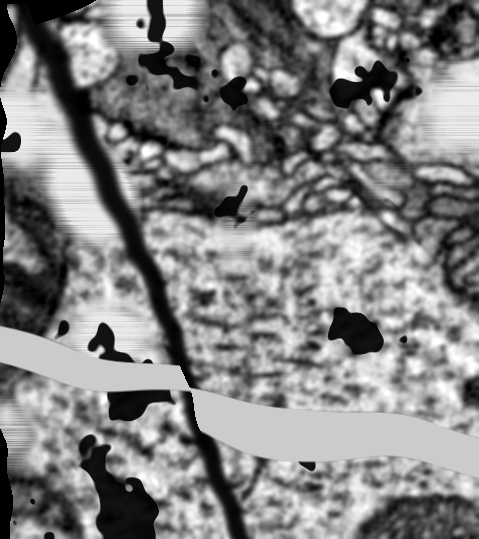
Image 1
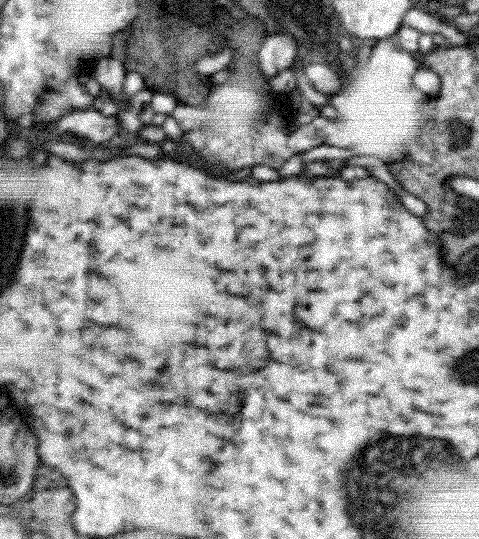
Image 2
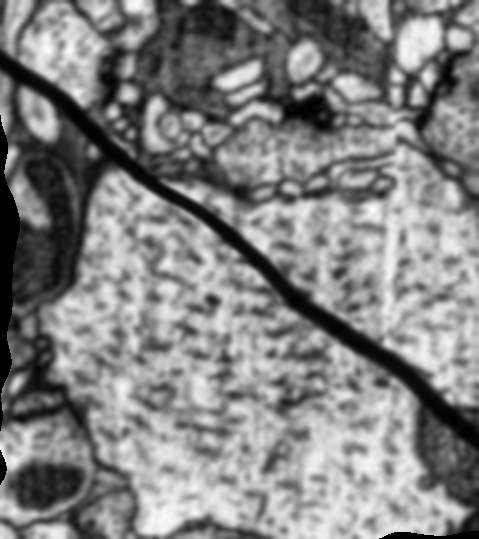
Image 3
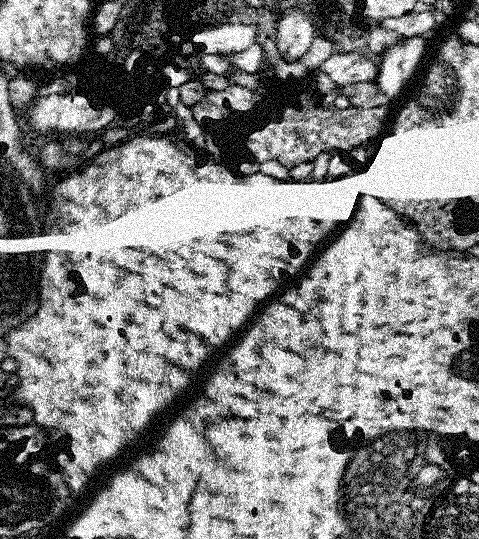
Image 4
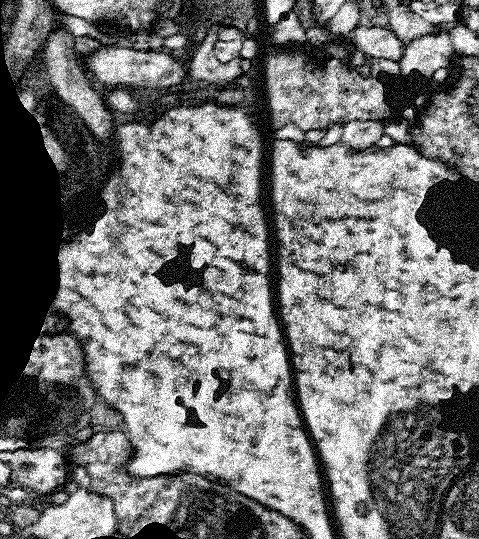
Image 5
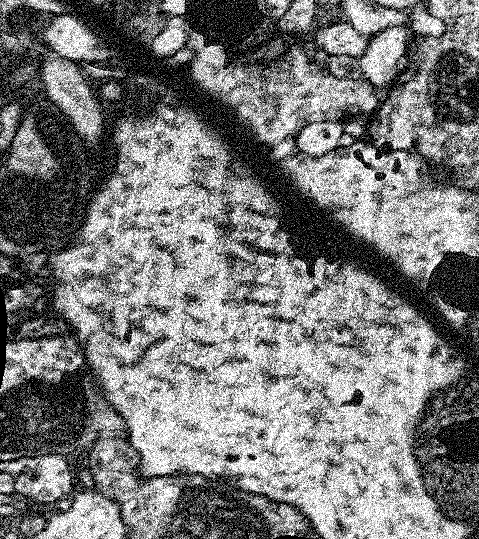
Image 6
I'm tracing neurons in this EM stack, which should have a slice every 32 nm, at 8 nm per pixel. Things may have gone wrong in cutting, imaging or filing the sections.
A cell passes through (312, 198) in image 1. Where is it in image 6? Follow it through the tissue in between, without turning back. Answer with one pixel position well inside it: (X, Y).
(318, 139)

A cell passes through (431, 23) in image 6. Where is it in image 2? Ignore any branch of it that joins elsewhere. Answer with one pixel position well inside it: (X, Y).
(427, 81)

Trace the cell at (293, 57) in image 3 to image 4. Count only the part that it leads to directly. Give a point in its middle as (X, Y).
(295, 33)

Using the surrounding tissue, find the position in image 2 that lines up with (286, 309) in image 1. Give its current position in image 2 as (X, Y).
(280, 261)

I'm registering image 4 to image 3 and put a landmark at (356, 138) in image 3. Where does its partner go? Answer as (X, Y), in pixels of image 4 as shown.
(344, 122)

